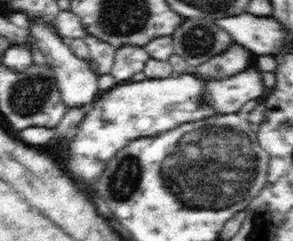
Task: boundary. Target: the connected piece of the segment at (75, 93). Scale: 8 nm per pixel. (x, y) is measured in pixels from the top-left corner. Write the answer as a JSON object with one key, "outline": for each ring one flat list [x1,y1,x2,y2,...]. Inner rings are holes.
{"outline":[[29,19,30,33,32,34,33,41,36,47,41,49,45,55,47,65,53,69,56,74,57,85,67,108,89,105,91,106,102,93,98,90,98,76,99,74,93,73,88,65,87,60,78,58,62,37,58,36,55,26,46,24,44,20]]}

